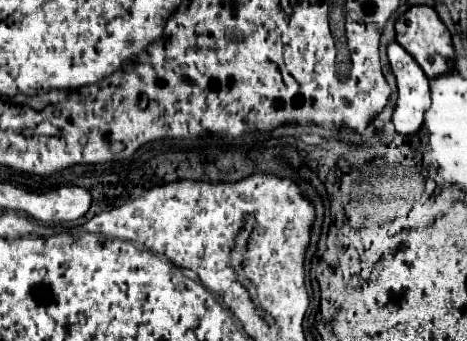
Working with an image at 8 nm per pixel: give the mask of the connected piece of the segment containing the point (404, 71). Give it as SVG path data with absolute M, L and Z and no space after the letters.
M397 41L387 45L387 55L397 79L397 105L391 121L397 133L417 133L423 125L425 109L431 105L429 79L419 63Z

